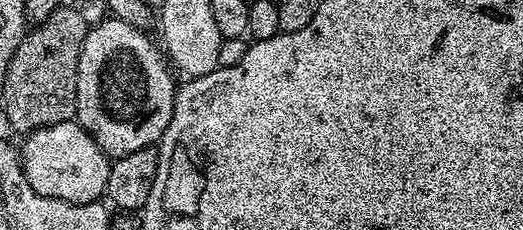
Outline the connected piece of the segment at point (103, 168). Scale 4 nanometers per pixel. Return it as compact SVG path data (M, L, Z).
M74 119L41 127L23 139L26 140L20 143L20 154L24 177L28 177L28 185L36 193L69 203L96 203L105 196L111 156L102 152L100 145Z

